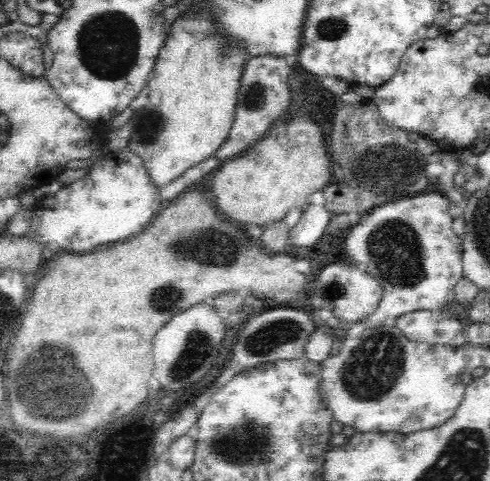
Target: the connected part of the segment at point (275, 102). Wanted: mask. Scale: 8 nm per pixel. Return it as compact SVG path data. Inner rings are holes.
M277 55L256 56L249 58L242 69L240 84L237 92L235 117L228 141L214 156L228 160L242 155L254 144L262 141L268 130L290 112L292 104L292 88L290 88L292 68L287 65L286 59Z

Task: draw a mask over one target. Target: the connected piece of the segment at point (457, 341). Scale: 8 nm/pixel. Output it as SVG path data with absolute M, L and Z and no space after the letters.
M451 308L439 313L416 311L402 314L397 318L396 327L414 344L459 348L467 342L465 329Z

